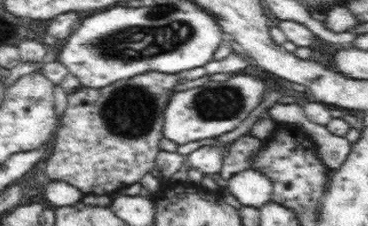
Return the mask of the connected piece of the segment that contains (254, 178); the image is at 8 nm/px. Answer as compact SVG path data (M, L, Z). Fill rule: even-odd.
M247 169L234 174L229 180L226 193L238 199L241 206L260 210L271 200L273 185L269 177L259 170Z

